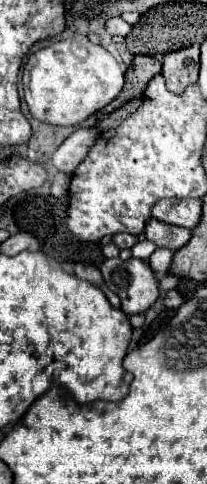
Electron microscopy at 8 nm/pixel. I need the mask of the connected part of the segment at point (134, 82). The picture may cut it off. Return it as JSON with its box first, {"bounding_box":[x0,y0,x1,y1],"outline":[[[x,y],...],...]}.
{"bounding_box":[103,55,161,113],"outline":[[[135,55],[133,63],[129,65],[129,69],[125,73],[125,85],[123,85],[119,97],[113,99],[113,103],[109,103],[103,111],[111,113],[111,111],[119,109],[121,105],[125,105],[127,101],[131,101],[135,97],[141,97],[147,83],[151,81],[151,77],[157,75],[157,73],[161,73],[161,63],[155,57],[151,57],[151,55]]]}

